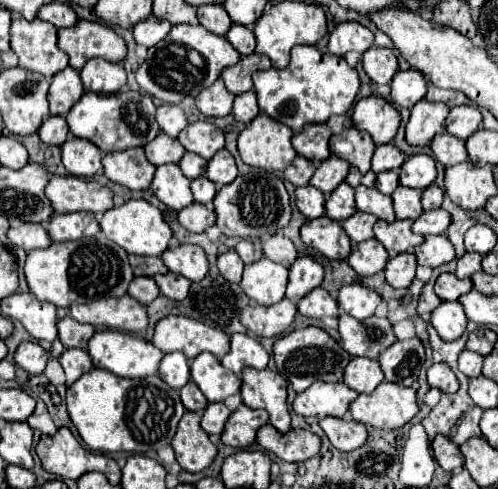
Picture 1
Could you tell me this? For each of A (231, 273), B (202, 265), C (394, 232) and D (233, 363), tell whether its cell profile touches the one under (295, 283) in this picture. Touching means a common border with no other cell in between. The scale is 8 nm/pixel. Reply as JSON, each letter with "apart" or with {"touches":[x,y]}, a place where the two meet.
{"A":"apart","B":"apart","C":"apart","D":"apart"}

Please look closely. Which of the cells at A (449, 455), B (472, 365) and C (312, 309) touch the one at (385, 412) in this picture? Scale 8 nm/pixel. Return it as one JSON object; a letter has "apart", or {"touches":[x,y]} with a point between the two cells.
{"A":"apart","B":"apart","C":"apart"}

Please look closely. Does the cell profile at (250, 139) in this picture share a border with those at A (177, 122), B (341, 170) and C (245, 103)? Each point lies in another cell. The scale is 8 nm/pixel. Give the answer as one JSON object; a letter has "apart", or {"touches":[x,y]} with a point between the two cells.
{"A":"apart","B":"apart","C":{"touches":[252,119]}}

